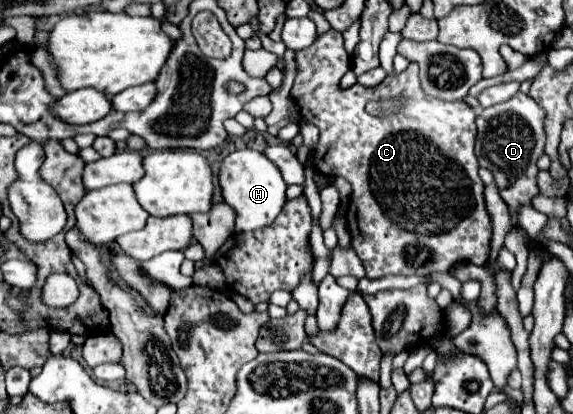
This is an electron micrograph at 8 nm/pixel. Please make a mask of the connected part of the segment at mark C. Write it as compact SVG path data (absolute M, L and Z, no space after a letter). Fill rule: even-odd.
M334 29L326 31L314 41L314 45L310 45L310 49L296 53L298 71L290 97L298 105L302 121L320 129L320 139L312 153L316 171L330 179L344 177L352 185L346 225L352 237L352 247L366 269L366 277L380 279L384 275L446 273L460 261L484 265L486 253L490 251L490 217L482 201L484 185L478 177L478 161L474 155L474 109L464 101L448 103L426 97L418 81L418 65L414 63L402 73L388 75L378 87L352 85L350 89L340 89L341 78L350 70L350 59L344 49L342 33ZM396 97L404 99L404 107L388 119L370 115L364 109L370 101Z

